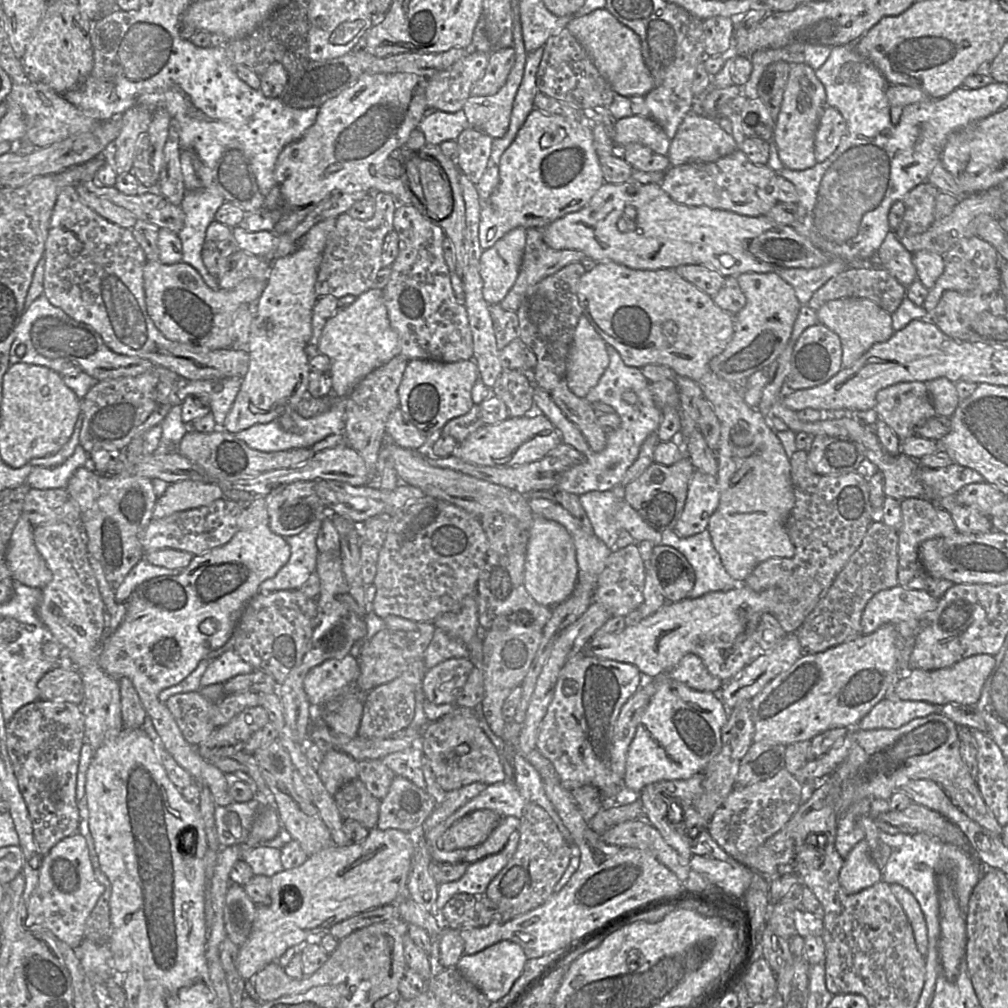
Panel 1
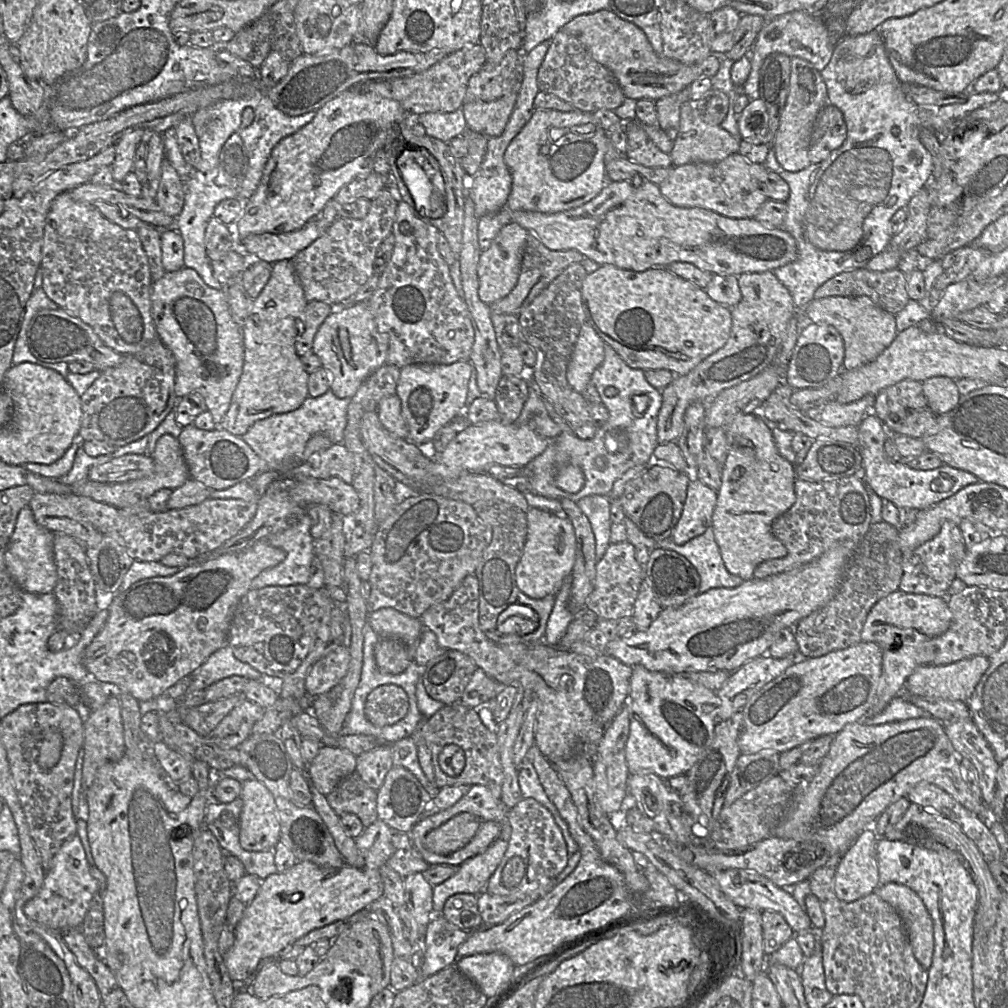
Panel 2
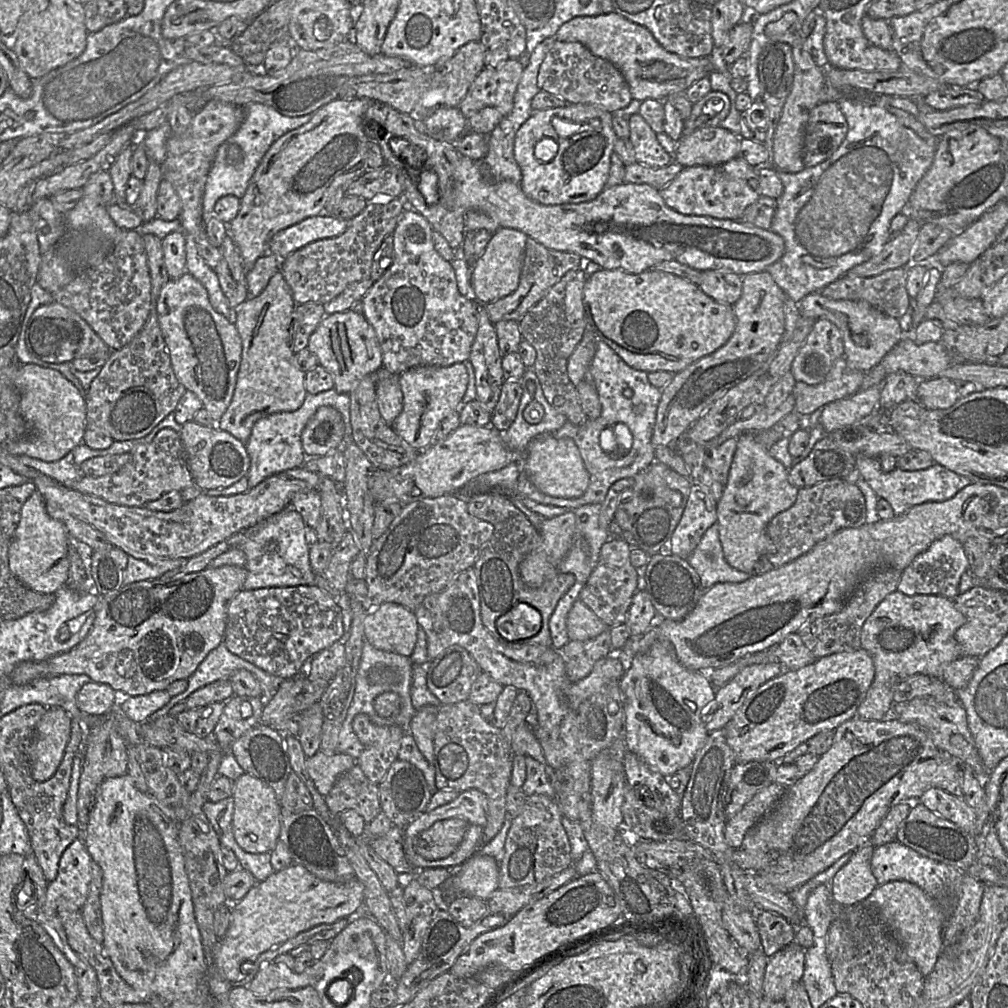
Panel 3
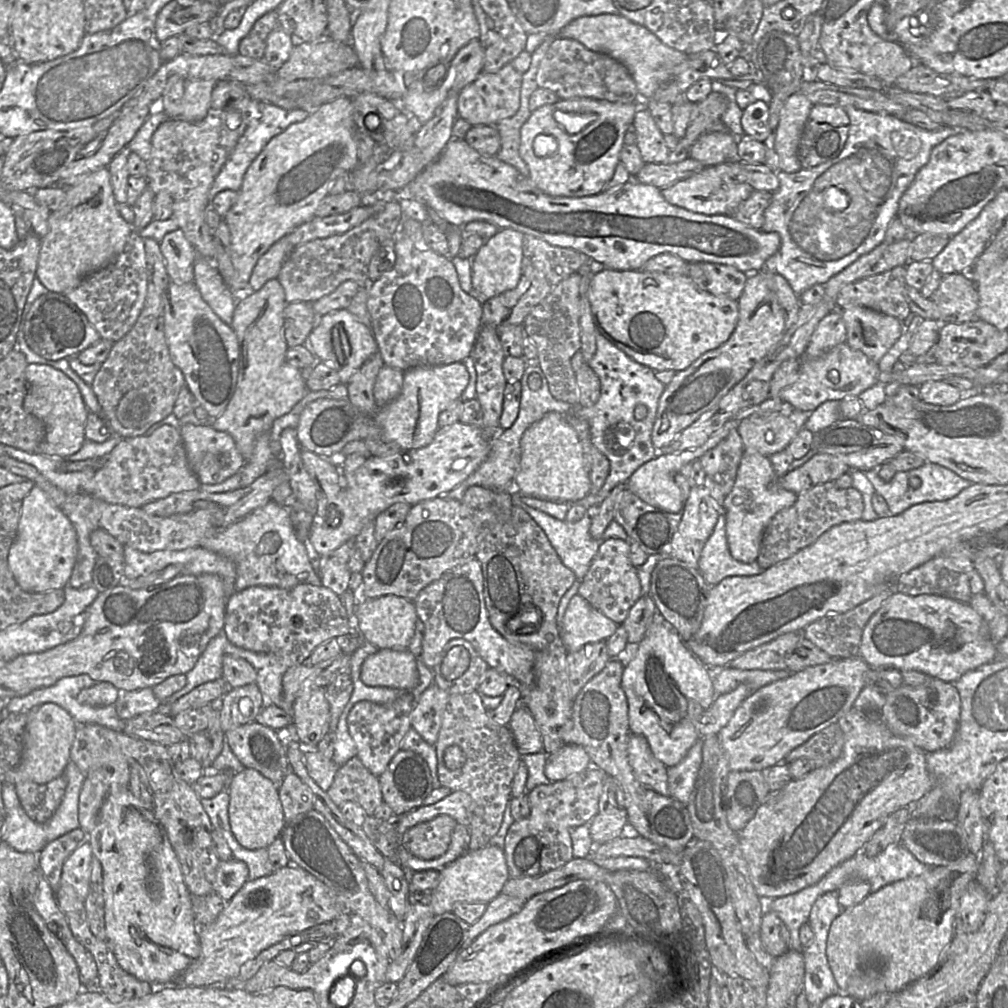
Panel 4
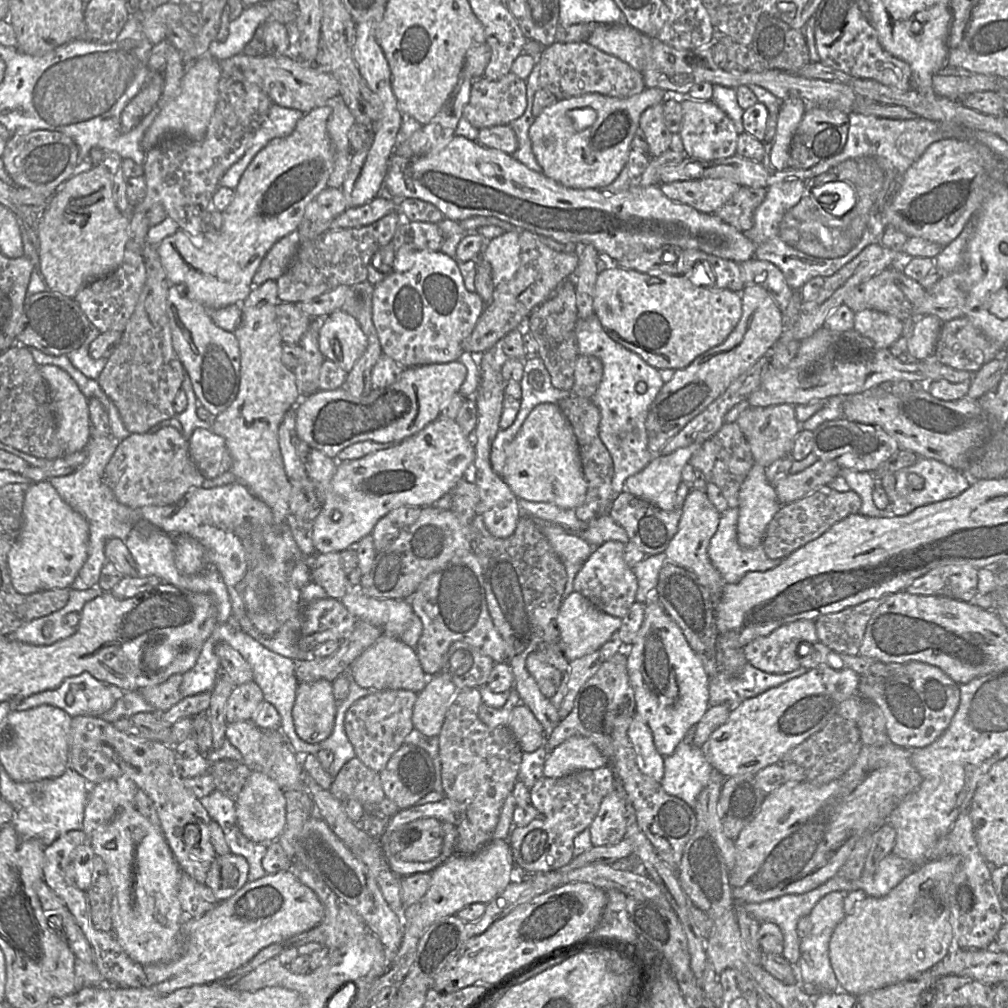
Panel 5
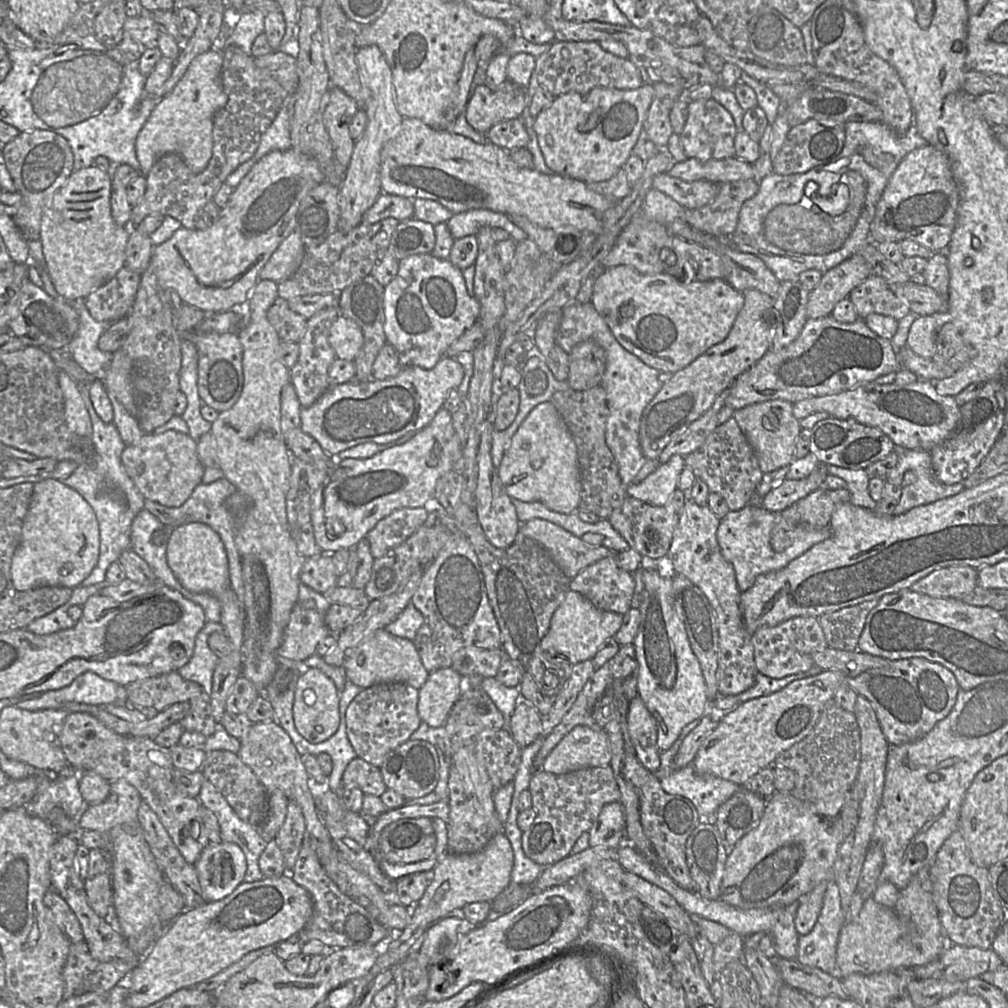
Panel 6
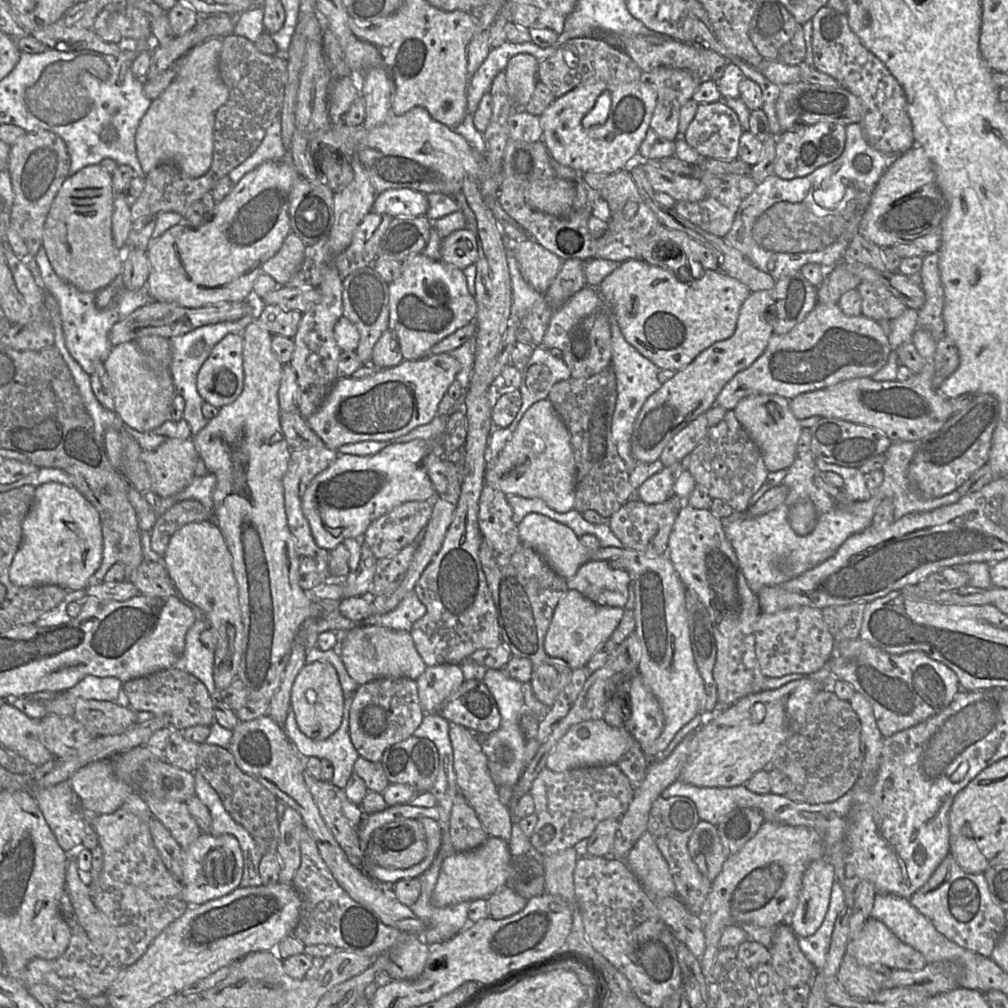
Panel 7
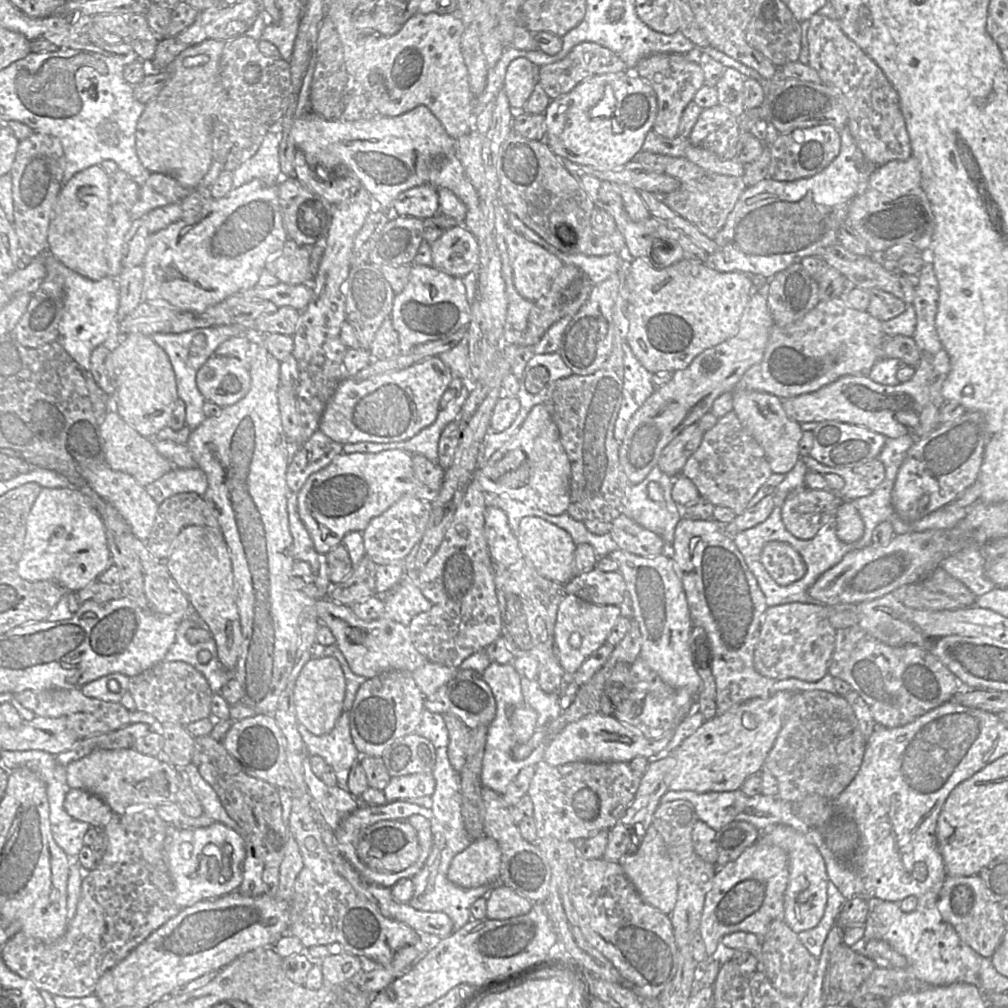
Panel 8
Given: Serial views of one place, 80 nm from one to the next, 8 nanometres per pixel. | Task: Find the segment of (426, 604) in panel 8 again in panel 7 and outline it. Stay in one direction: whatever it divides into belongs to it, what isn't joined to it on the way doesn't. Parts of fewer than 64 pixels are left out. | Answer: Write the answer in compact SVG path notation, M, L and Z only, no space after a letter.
M411 590L393 610L381 615L372 615L362 624L380 625L389 629L410 632L413 624L422 618L426 611L425 605L414 590Z

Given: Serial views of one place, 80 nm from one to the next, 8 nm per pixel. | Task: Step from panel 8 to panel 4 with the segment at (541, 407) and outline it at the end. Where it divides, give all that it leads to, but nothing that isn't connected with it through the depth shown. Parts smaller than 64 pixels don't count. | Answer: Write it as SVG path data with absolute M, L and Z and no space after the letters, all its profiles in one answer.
M549 412L534 422L524 432L520 448L520 468L514 490L522 496L566 503L581 500L590 493L591 480L582 446L563 414Z

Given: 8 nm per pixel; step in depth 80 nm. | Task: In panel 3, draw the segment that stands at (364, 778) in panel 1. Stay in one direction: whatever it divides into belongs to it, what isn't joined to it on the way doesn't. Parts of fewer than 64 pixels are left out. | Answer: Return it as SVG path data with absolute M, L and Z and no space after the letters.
M363 713L354 717L352 728L363 746L356 763L372 783L379 785L397 759L405 732L398 725L377 725Z

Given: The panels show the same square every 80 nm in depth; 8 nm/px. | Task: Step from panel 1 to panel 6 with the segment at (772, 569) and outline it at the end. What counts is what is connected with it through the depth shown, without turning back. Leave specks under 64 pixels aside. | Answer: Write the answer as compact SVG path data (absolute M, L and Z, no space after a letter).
M822 486L780 511L770 535L772 549L782 552L791 546L798 526L828 526L836 506L850 500L851 494L847 488L831 490Z

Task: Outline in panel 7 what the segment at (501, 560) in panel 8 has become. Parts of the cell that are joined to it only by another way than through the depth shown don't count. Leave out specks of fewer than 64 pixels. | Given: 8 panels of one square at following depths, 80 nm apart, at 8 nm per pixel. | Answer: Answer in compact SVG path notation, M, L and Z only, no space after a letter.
M485 482L479 498L478 523L483 538L500 553L512 554L521 543L506 495Z

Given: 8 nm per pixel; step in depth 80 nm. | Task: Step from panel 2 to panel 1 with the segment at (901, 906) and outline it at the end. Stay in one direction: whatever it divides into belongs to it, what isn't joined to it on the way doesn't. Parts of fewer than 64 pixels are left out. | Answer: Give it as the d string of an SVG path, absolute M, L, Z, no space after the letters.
M890 884L890 889L908 918L918 951L922 956L926 957L928 952L928 932L918 901L909 890L899 884Z

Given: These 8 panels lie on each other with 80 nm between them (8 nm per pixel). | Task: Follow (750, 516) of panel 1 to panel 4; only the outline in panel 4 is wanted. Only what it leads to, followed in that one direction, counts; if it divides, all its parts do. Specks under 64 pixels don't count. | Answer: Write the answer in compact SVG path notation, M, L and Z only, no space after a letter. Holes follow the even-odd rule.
M603 268L592 276L588 298L597 329L630 358L654 372L685 370L701 355L724 344L734 332L739 318L737 300L702 290L688 276L658 271ZM745 451L737 471L736 480L731 492L725 496L722 513L726 518L726 536L731 556L743 563L757 561L764 532L772 518L781 510L791 507L798 495L779 485L770 459L756 452Z

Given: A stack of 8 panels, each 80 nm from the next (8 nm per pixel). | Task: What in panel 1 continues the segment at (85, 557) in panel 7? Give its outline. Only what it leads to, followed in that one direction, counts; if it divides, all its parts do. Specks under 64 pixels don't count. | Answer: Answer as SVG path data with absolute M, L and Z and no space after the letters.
M22 515L13 529L5 560L11 576L31 588L44 588L52 572L39 554L33 539L34 526Z

